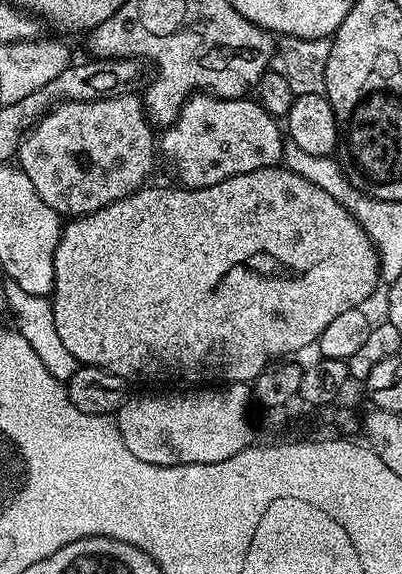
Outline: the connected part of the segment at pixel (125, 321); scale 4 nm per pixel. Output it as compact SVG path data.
M284 165L276 167L264 167L255 169L251 173L239 173L235 177L227 177L227 181L219 181L219 185L207 185L206 187L183 187L180 185L173 187L152 187L146 185L140 191L133 191L127 197L116 199L111 205L107 205L98 211L92 211L89 215L78 215L70 218L62 226L59 245L55 249L55 281L53 282L53 293L51 302L54 311L55 328L59 333L59 338L63 341L67 353L71 353L77 359L78 364L86 367L102 367L111 373L115 373L119 378L126 381L132 379L174 379L177 385L224 385L227 383L248 383L252 384L254 379L259 377L259 373L270 366L274 361L282 357L289 357L292 351L301 351L304 347L311 348L318 342L320 335L327 325L334 321L341 313L348 310L355 310L365 305L365 302L373 295L373 290L379 284L379 264L377 262L377 250L373 248L373 242L367 237L367 233L357 224L355 217L331 197L331 193L323 193L319 185L311 185L299 173L289 170Z

